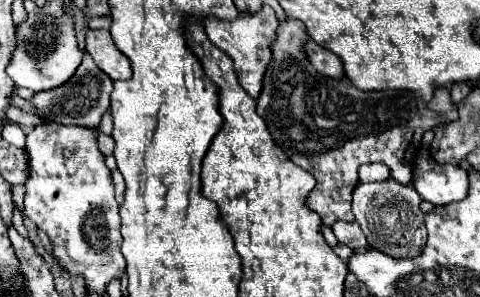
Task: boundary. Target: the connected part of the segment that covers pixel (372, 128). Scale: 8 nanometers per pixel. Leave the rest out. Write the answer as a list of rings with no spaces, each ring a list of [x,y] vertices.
[[[288,19],[286,23],[280,23],[276,35],[278,39],[272,45],[274,63],[270,65],[264,77],[264,89],[258,97],[258,109],[260,109],[258,115],[266,121],[272,139],[290,157],[290,161],[294,161],[296,165],[314,175],[316,187],[306,197],[306,205],[322,217],[322,223],[326,227],[332,227],[336,221],[354,221],[354,215],[350,211],[350,201],[352,201],[352,191],[356,187],[358,167],[372,161],[384,163],[390,167],[392,179],[408,185],[412,181],[414,157],[420,149],[422,135],[440,123],[456,121],[458,119],[456,105],[452,103],[450,95],[446,95],[446,89],[436,89],[434,99],[430,103],[422,101],[418,93],[414,95],[410,91],[360,91],[348,79],[324,77],[308,63],[302,49],[308,35],[300,21]]]

